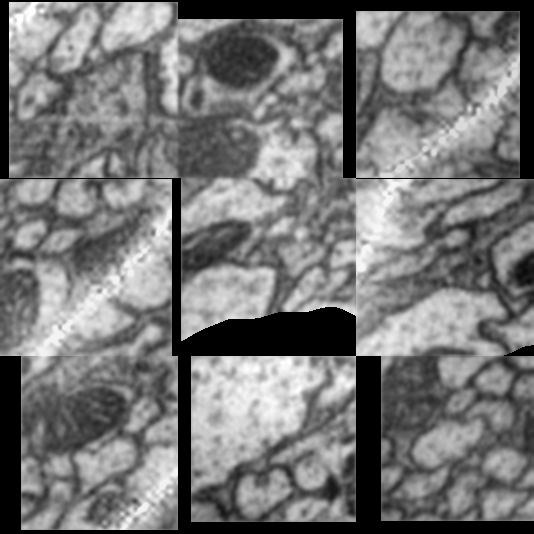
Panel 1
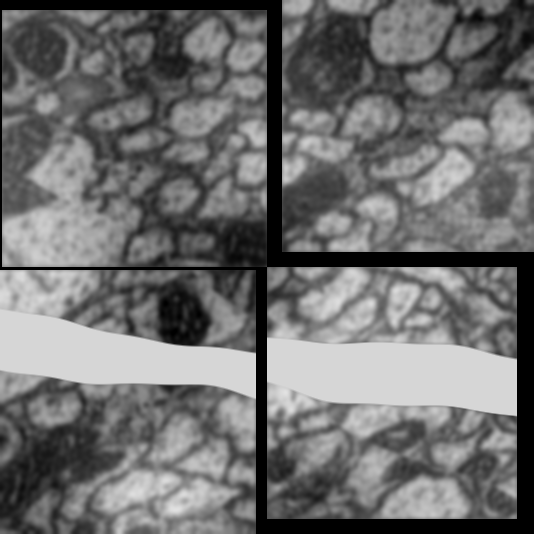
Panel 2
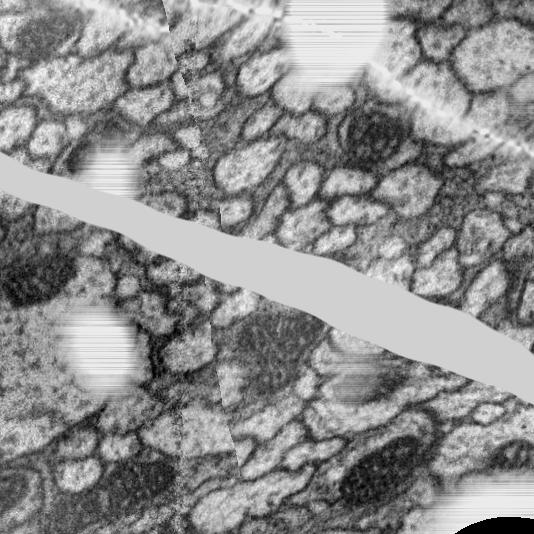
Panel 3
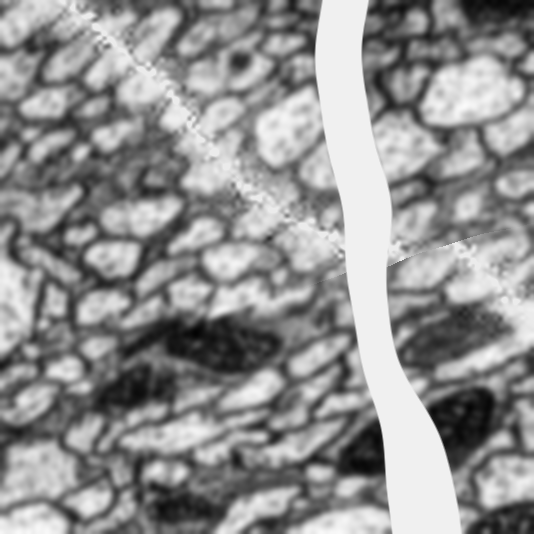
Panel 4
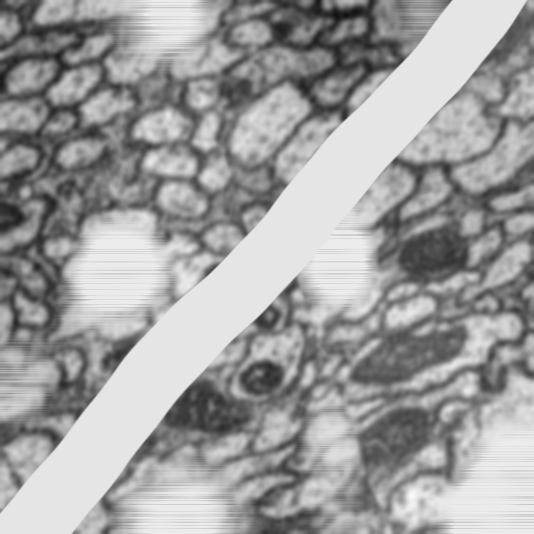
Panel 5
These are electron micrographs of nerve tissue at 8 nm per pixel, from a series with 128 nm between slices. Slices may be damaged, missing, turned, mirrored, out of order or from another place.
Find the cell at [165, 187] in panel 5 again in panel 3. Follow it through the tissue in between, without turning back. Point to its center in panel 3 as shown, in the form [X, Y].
[311, 128]

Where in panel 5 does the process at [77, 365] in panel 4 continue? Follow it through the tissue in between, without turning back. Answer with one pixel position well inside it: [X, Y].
[46, 372]

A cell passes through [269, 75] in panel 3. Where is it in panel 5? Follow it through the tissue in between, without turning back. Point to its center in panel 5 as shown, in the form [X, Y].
[170, 124]

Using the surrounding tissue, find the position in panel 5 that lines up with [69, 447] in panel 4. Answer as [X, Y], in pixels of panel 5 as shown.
[17, 461]

